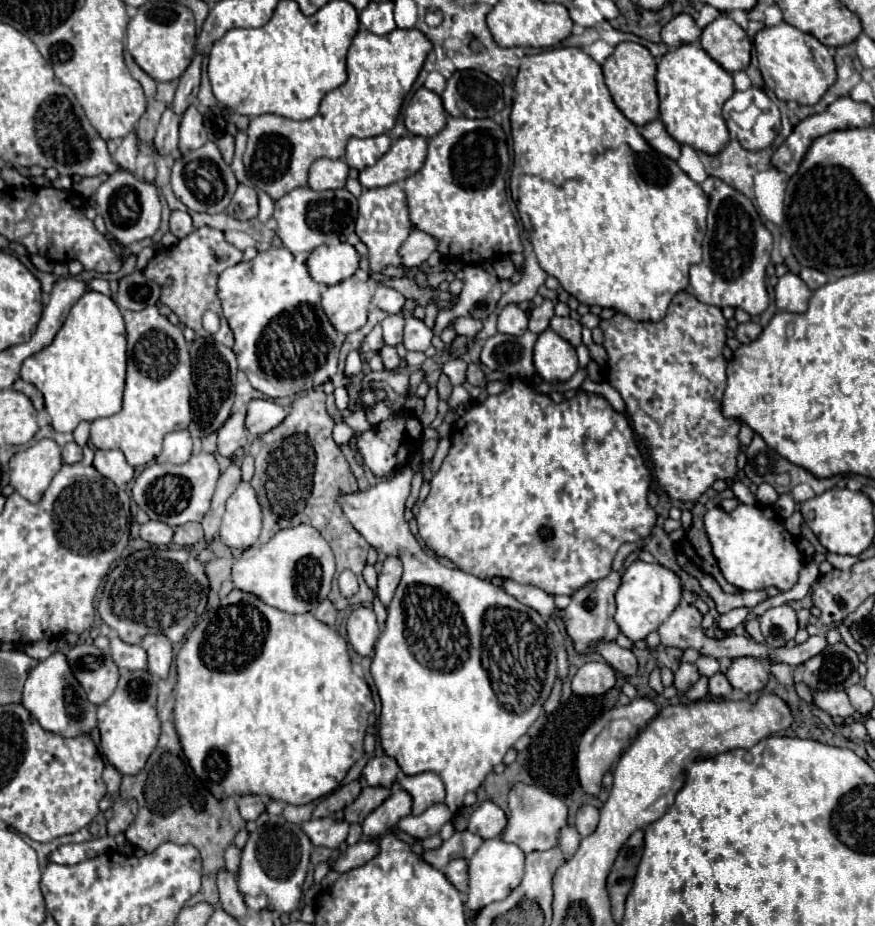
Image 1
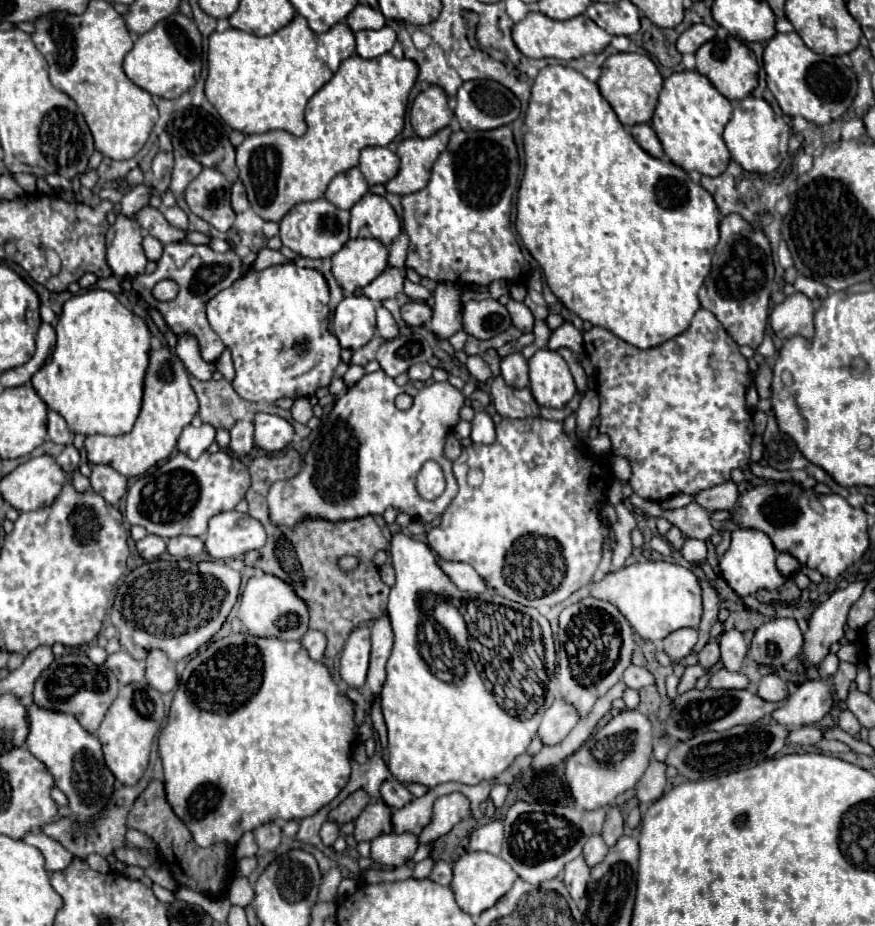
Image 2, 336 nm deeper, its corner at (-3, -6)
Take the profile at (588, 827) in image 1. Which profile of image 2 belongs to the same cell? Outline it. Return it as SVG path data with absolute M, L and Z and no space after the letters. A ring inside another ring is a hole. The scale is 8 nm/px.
M596 834L596 836L592 836L592 838L584 844L584 852L582 852L582 856L584 856L586 864L592 868L592 866L596 866L596 864L600 864L600 862L604 860L606 852L608 852L608 846L604 844L602 836Z

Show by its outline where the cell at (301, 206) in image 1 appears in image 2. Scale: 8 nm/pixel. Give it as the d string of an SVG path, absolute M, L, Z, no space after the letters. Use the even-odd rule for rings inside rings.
M326 198L296 204L280 222L280 240L304 258L332 258L348 242L348 210L340 210Z

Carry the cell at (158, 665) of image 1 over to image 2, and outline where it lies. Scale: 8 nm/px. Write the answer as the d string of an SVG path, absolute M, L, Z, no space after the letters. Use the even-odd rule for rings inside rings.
M152 650L146 658L146 682L152 684L158 692L170 692L176 684L176 672L174 672L174 662L162 652L162 650Z

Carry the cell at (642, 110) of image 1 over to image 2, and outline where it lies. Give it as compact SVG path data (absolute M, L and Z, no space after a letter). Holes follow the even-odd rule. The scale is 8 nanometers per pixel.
M612 54L602 64L602 76L598 80L600 94L606 98L606 102L616 112L618 120L624 126L634 126L642 122L650 122L658 94L662 88L662 76L656 68L656 64L644 56L644 54Z

